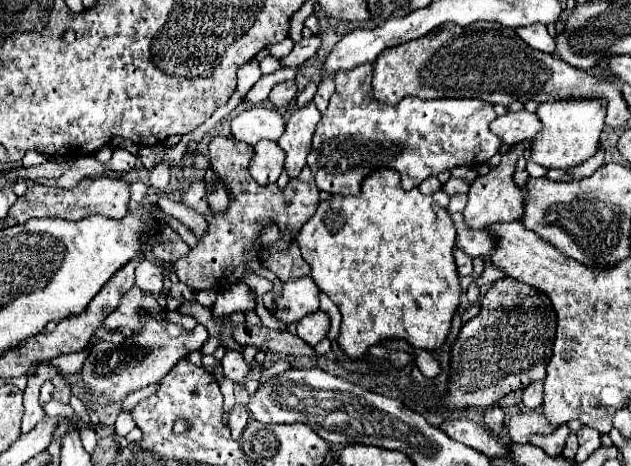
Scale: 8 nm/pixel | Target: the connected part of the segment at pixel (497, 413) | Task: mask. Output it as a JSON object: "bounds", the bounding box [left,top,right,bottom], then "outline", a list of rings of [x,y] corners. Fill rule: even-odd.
{"bounds":[483,405,505,435],"outline":[[[497,405],[495,407],[489,407],[485,411],[483,419],[485,419],[485,423],[487,423],[487,427],[489,427],[491,433],[497,433],[499,435],[505,429],[505,425],[503,425],[503,409],[497,407]]]}

